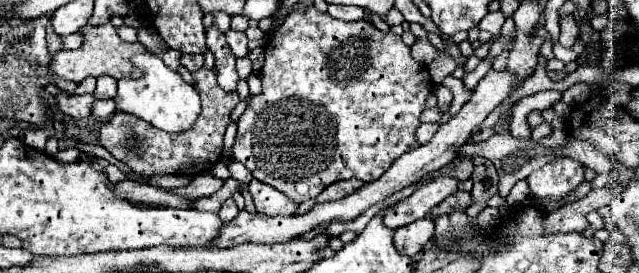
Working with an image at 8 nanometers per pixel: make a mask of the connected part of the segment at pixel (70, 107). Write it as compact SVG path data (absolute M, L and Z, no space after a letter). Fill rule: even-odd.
M59 93L57 97L57 105L59 105L59 109L63 111L63 113L67 113L67 115L71 115L71 117L89 117L91 115L91 107L93 107L93 103L97 101L93 95L81 95L81 97L77 97L77 95L63 95L63 93Z

